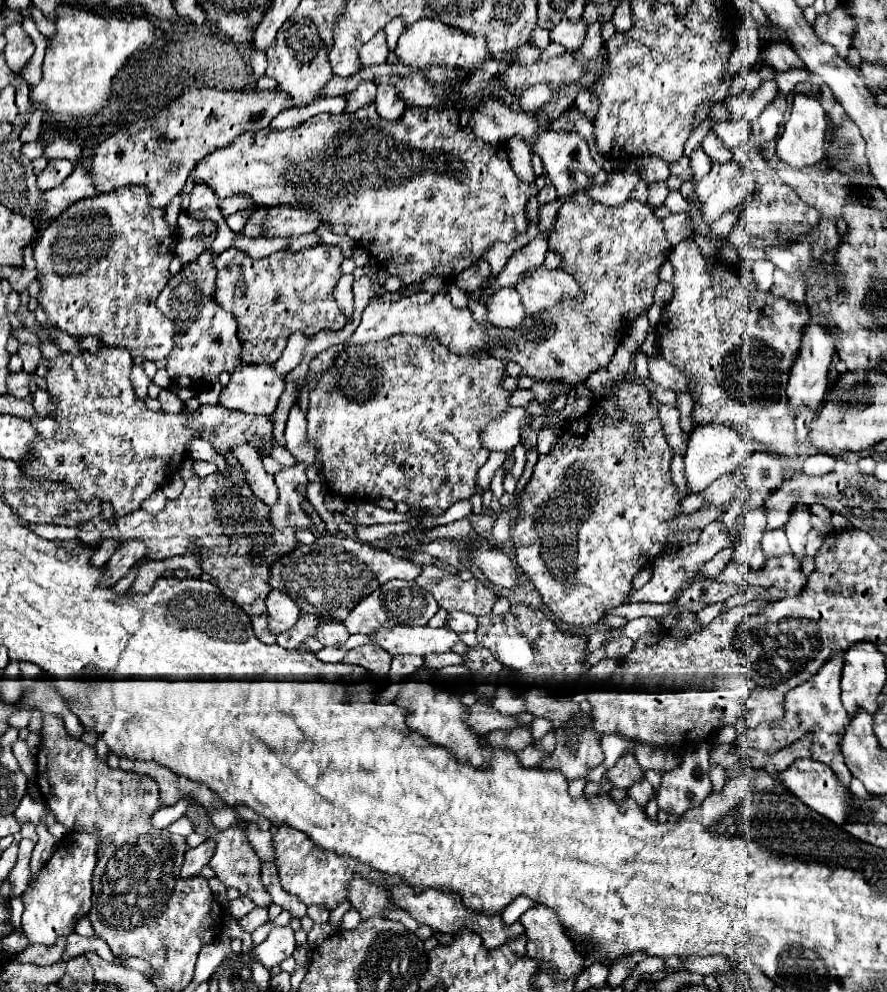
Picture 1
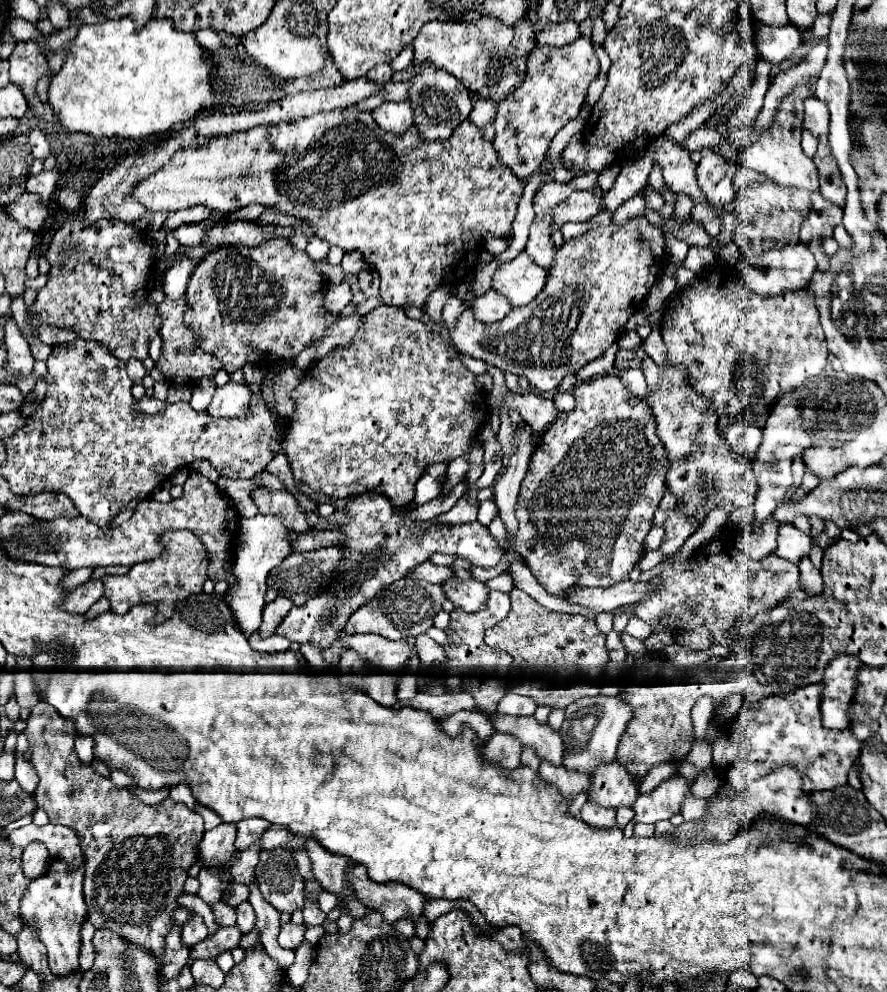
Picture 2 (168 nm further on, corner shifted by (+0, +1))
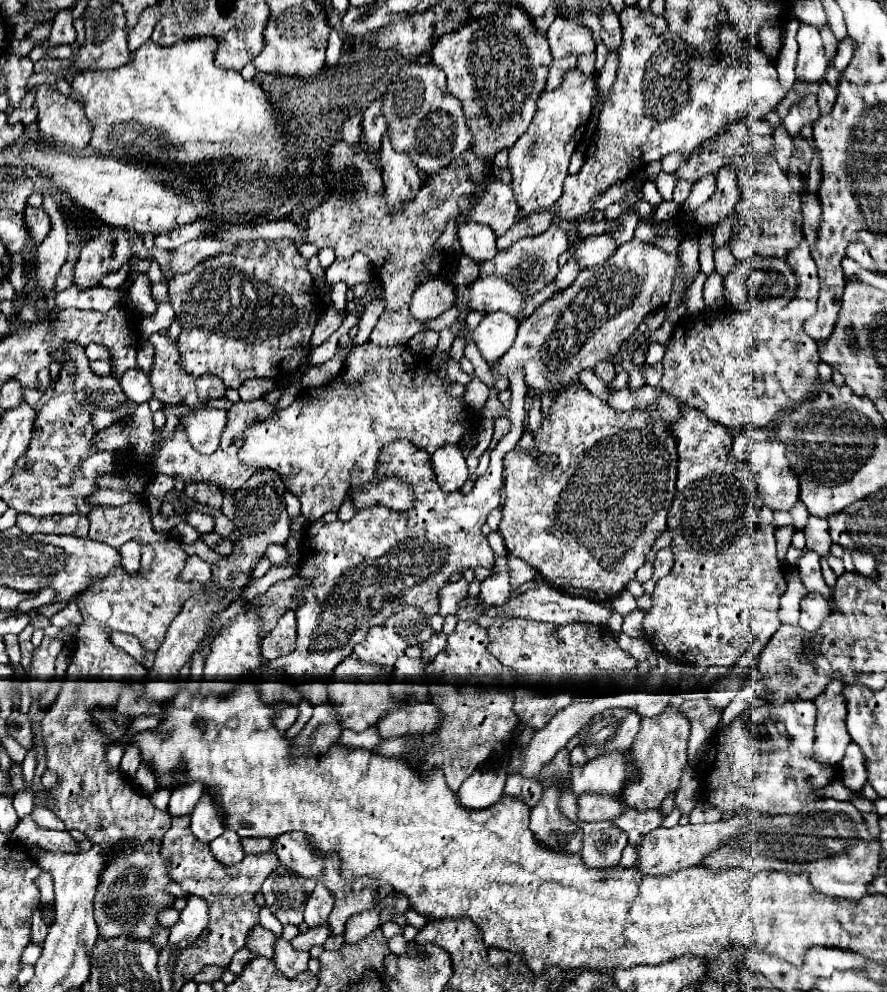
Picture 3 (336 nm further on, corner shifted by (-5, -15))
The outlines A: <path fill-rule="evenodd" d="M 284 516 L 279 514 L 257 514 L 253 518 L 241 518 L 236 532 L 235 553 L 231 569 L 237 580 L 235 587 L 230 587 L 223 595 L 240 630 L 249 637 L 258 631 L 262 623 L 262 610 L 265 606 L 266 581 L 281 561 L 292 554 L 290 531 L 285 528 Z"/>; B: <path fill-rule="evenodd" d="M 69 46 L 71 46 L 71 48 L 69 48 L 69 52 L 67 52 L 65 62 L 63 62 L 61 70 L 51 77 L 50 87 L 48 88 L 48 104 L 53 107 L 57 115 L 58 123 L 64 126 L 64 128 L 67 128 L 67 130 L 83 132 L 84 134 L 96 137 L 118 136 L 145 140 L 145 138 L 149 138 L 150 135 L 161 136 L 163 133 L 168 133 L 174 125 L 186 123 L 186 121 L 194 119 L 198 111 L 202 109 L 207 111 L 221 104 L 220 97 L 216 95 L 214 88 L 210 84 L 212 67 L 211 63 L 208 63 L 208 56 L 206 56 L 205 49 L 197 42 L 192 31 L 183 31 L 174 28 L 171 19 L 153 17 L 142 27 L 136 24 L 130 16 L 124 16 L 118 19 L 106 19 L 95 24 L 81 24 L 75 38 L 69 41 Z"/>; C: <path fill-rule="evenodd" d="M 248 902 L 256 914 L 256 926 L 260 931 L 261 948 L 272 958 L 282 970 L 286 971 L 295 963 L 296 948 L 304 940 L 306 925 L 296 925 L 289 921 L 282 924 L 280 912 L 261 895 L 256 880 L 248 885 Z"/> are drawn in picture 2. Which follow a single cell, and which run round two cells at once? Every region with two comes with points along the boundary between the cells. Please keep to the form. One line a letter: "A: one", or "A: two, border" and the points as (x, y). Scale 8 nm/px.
A: one
B: one
C: two, border (281, 923), (276, 935), (276, 941), (282, 947), (293, 951)

